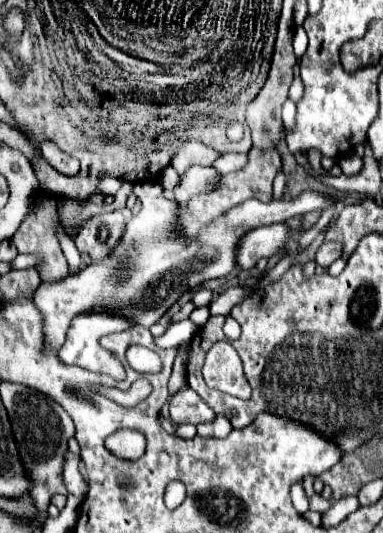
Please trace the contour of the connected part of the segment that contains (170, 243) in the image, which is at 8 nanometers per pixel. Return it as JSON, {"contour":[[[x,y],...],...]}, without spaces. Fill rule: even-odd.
{"contour":[[[305,189],[291,201],[281,199],[261,203],[257,199],[249,199],[207,225],[199,241],[187,241],[173,231],[179,221],[179,209],[175,201],[149,205],[127,221],[123,245],[117,249],[115,259],[103,259],[59,281],[41,281],[33,295],[33,301],[37,303],[45,319],[47,347],[59,349],[63,345],[69,323],[73,315],[77,315],[77,311],[101,307],[101,301],[109,299],[121,299],[121,303],[125,303],[125,307],[129,307],[129,311],[137,315],[139,325],[151,327],[185,291],[191,291],[193,287],[209,279],[227,277],[233,271],[233,243],[237,243],[237,239],[241,239],[245,231],[261,225],[283,223],[295,215],[305,215],[309,211],[325,211],[335,203],[335,195],[323,191],[319,193],[313,189]]]}

